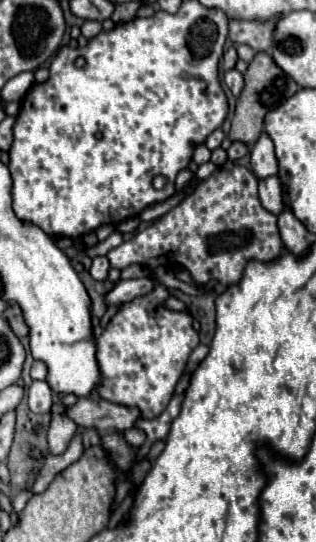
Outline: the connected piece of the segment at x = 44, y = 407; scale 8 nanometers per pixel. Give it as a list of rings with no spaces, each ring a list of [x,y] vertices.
[[[35,380],[29,386],[29,408],[35,414],[47,414],[53,406],[53,392],[45,380]]]

